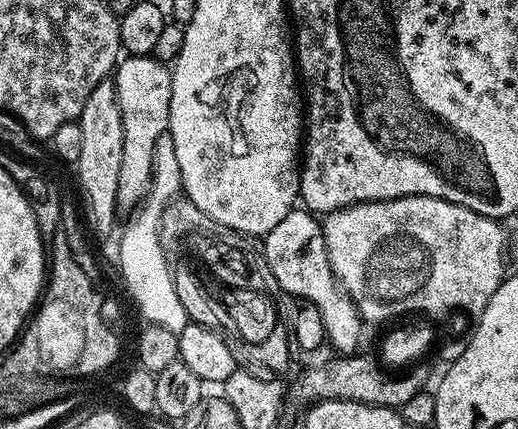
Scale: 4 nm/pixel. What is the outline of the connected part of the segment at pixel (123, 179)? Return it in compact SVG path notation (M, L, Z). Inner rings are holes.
M149 55L125 57L114 71L116 95L122 108L122 173L118 175L117 211L131 215L152 193L154 152L158 140L168 132L172 72L159 58Z

